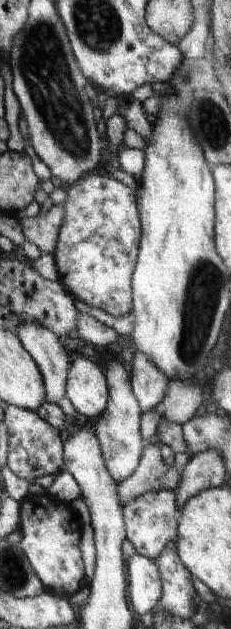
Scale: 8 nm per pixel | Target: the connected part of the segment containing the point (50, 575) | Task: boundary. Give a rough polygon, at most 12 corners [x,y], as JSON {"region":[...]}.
{"region":[[48,493],[19,503],[19,545],[47,592],[85,582],[77,510]]}

